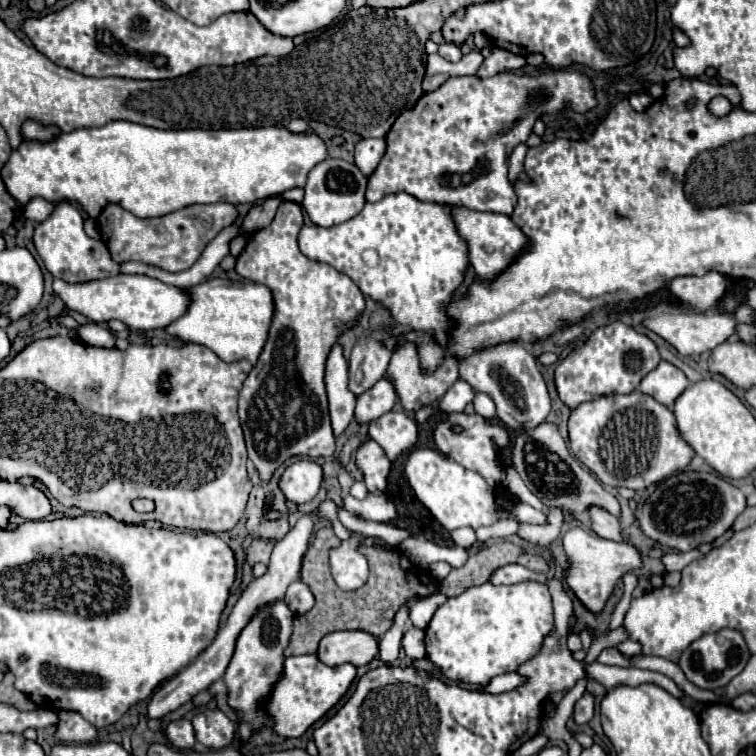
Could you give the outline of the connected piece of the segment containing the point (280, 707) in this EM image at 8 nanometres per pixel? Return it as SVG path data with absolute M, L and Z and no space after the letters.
M292 655L286 657L280 679L274 683L270 691L270 699L264 701L266 715L272 721L272 729L280 737L300 737L310 725L314 725L320 717L332 709L340 697L348 691L350 683L356 677L356 667L344 663L340 667L330 667L312 655Z

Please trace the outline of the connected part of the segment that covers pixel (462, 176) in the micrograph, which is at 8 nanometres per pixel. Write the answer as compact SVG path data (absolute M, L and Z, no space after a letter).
M550 71L538 77L516 73L496 73L488 79L476 75L450 77L440 89L422 95L414 107L402 111L394 121L386 133L386 153L376 171L368 177L366 201L374 203L390 193L408 193L424 203L452 203L476 211L512 215L516 193L508 179L510 153L518 143L528 139L538 117L544 113L556 113L566 105L580 113L596 105L594 87L586 75L578 71Z

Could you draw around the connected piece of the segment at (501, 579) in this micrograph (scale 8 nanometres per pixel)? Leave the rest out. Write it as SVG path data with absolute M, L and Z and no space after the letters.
M512 563L512 565L504 565L500 569L496 569L488 581L492 585L512 585L512 583L522 583L522 581L546 581L546 575L544 573L538 573L538 571L530 571L518 563Z

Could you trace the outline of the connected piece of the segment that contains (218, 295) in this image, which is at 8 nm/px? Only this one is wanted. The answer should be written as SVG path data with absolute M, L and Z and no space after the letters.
M213 278L201 282L194 289L188 289L186 295L190 297L186 313L170 323L164 331L186 343L198 343L212 349L226 363L248 359L254 365L262 345L266 343L266 329L270 327L270 317L274 313L270 289L254 282Z

